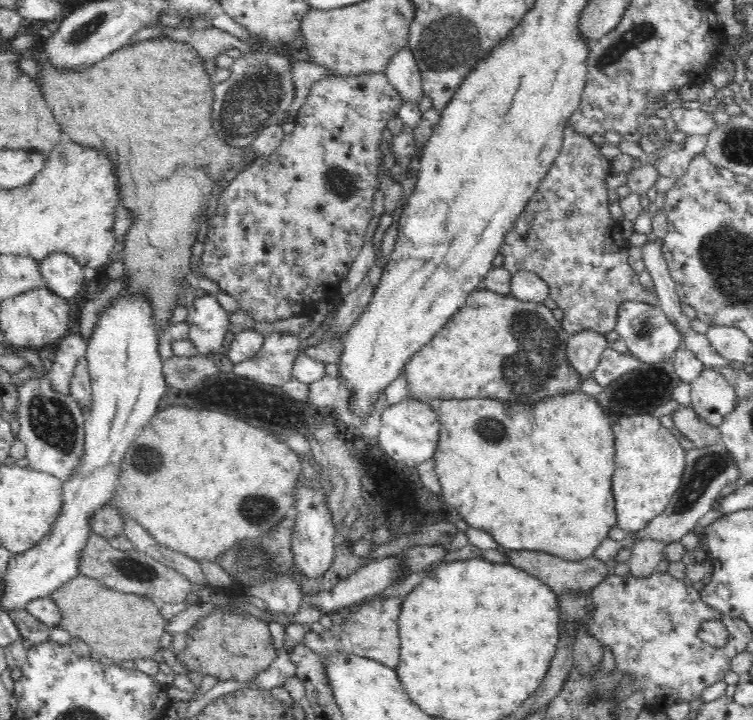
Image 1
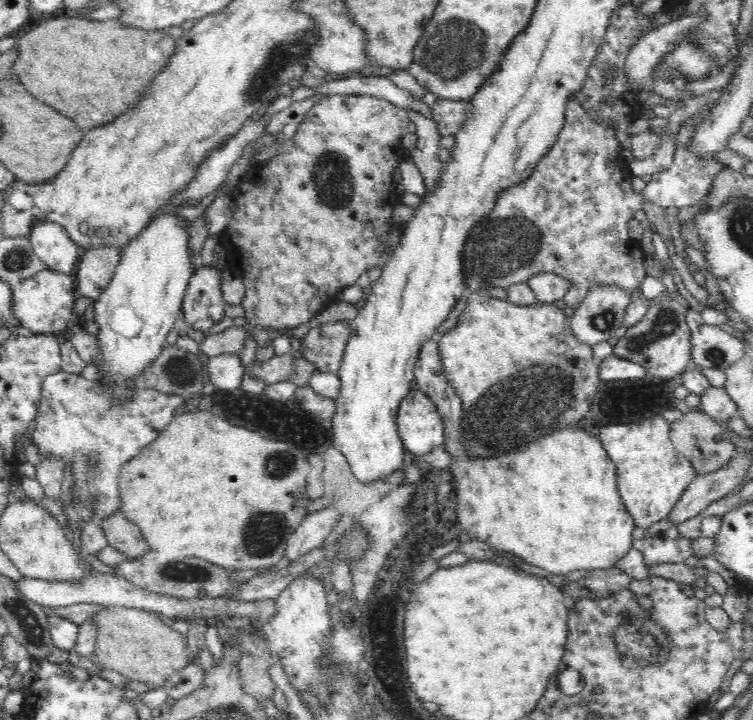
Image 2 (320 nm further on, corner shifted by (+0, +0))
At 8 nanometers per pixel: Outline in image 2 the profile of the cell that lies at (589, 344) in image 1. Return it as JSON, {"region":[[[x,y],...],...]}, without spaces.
{"region":[[[596,286],[586,294],[585,300],[578,308],[575,308],[576,312],[570,318],[574,337],[586,346],[596,346],[600,342],[607,342],[614,335],[615,330],[623,326],[623,318],[629,302],[630,297],[614,286]]]}

